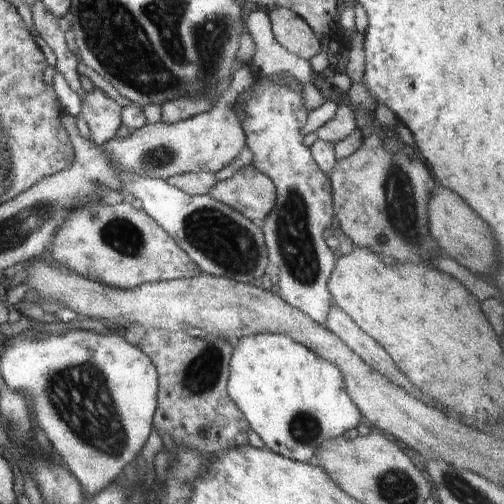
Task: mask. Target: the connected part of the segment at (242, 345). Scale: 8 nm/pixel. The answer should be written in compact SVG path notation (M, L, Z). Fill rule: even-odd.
M264 333L239 338L229 362L228 394L244 414L251 429L276 454L301 463L311 462L324 441L342 437L362 420L358 407L351 401L339 368L320 358L292 337L280 333Z

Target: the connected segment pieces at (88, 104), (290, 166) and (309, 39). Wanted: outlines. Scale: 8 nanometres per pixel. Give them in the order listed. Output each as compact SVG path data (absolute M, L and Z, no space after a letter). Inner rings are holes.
M98 88L86 94L86 102L81 105L80 119L89 128L89 138L96 144L103 145L117 136L123 123L123 108Z
M265 78L255 81L252 92L246 96L240 106L244 114L244 120L241 123L247 140L247 148L253 154L252 164L256 170L270 177L277 190L276 204L265 218L262 230L269 262L274 264L278 270L280 292L282 292L285 303L302 311L315 323L324 326L323 322L327 318L332 302L332 295L327 284L337 261L332 249L326 245L322 234L326 228L331 228L335 212L330 176L316 164L311 150L304 145L304 136L300 133L309 113L304 106L303 92L289 87L286 83L275 83Z
M273 7L267 11L274 38L288 52L310 60L318 54L324 44L308 23L289 8Z

